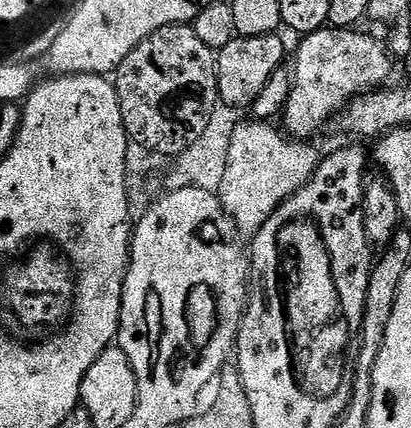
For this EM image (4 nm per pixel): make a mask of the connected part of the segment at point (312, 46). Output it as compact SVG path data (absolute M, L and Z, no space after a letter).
M323 28L307 34L298 46L292 67L291 92L284 109L285 129L306 140L329 118L337 119L350 101L385 87L390 78L390 58L374 38L354 28Z

